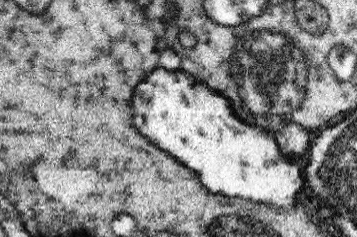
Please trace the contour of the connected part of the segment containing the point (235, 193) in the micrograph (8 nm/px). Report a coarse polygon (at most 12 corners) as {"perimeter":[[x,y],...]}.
{"perimeter":[[181,69],[133,121],[207,192],[295,209],[301,167]]}

